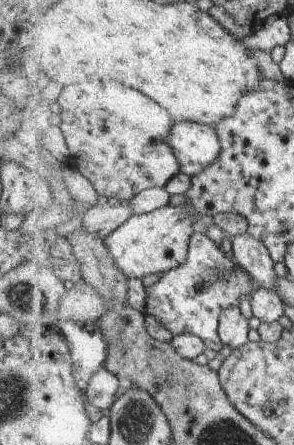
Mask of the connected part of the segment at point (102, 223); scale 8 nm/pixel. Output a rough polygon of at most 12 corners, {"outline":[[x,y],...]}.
{"outline":[[130,205],[90,207],[83,227],[103,241],[133,215]]}

